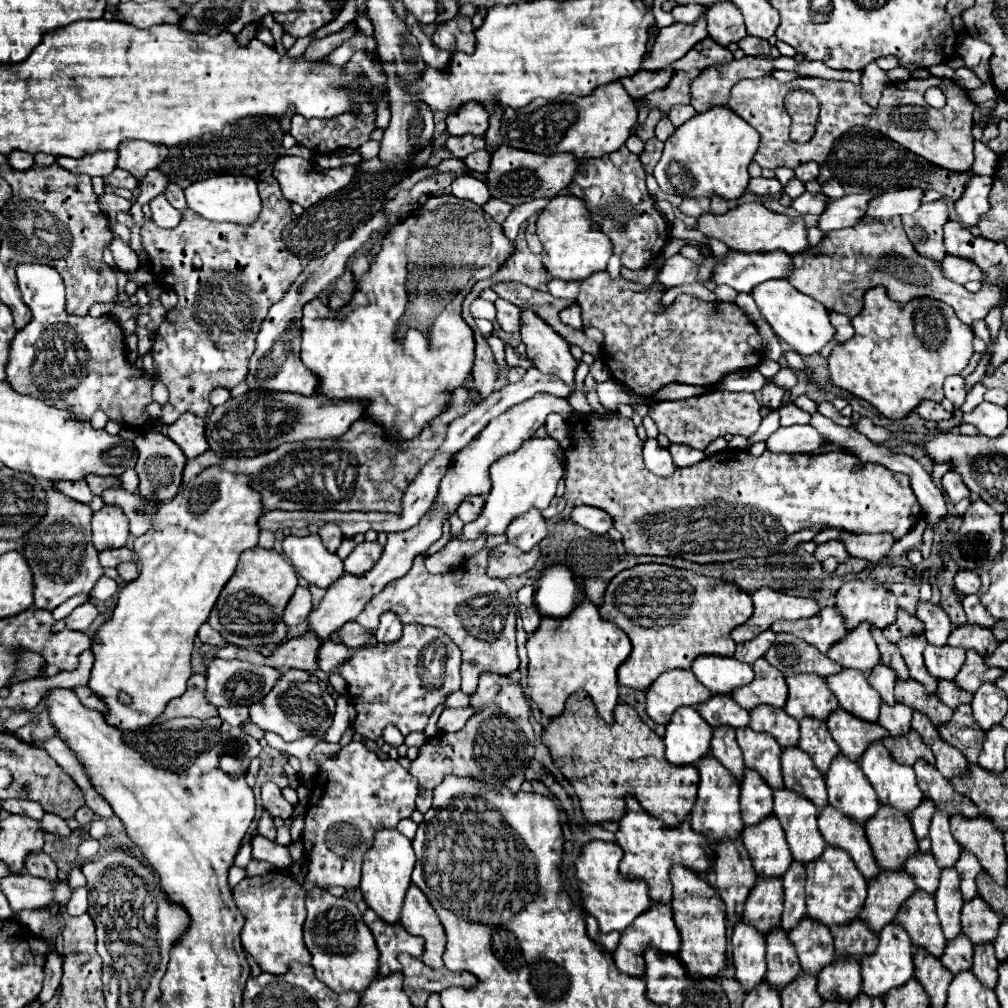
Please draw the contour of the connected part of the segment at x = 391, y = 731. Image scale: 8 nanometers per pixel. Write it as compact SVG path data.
M386 726L386 730L384 730L384 734L382 734L382 738L384 738L384 742L388 742L392 747L399 747L404 743L404 736L401 732L396 728L396 726Z

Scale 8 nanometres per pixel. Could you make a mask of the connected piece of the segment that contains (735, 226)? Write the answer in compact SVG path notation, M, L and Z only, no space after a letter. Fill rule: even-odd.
M760 202L740 204L732 210L728 210L726 214L722 214L722 216L702 214L700 220L698 220L698 230L706 236L722 240L732 250L740 250L740 246L746 246L744 252L782 250L782 252L798 254L798 252L806 252L806 248L808 248L808 230L806 230L802 214L792 218L792 216L786 216L786 214L772 212Z

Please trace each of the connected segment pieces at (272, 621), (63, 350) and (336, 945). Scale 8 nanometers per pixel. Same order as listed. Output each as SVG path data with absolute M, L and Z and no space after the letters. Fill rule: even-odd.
M256 548L244 552L238 570L224 586L216 606L210 612L208 624L226 638L228 644L240 648L252 646L278 646L286 640L286 624L282 612L298 586L298 576L290 562L286 562L276 550Z
M20 264L16 268L16 274L18 274L22 300L30 306L34 320L12 340L10 362L6 366L10 386L18 394L30 394L34 398L40 398L44 404L68 410L78 418L90 418L96 410L102 408L110 416L110 420L122 420L126 426L132 428L146 428L148 424L146 406L152 402L152 382L144 376L142 370L136 368L136 364L130 364L126 360L124 334L118 322L114 322L108 316L100 316L100 318L68 316L64 310L64 283L58 272L54 272L54 268L50 266ZM80 346L88 354L80 354Z
M312 888L306 898L308 918L304 924L304 942L312 954L312 966L318 980L334 992L364 992L378 974L378 948L370 928L362 922L362 914L354 902L334 898L322 888Z

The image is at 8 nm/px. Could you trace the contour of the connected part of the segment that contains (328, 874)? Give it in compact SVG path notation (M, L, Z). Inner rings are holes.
M360 740L344 746L338 758L322 760L302 832L304 854L310 862L306 882L316 882L318 886L358 886L362 858L372 846L374 834L382 828L396 828L400 820L410 818L416 794L418 780L398 760L378 758Z

